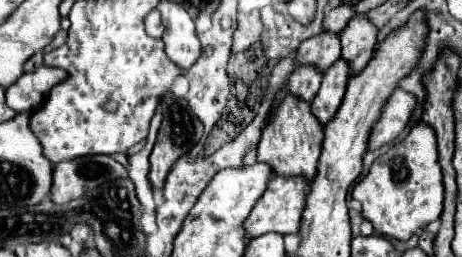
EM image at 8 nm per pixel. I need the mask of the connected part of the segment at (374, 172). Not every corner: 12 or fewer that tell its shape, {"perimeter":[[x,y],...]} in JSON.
{"perimeter":[[418,123],[352,189],[362,217],[408,241],[444,211],[432,127]]}

